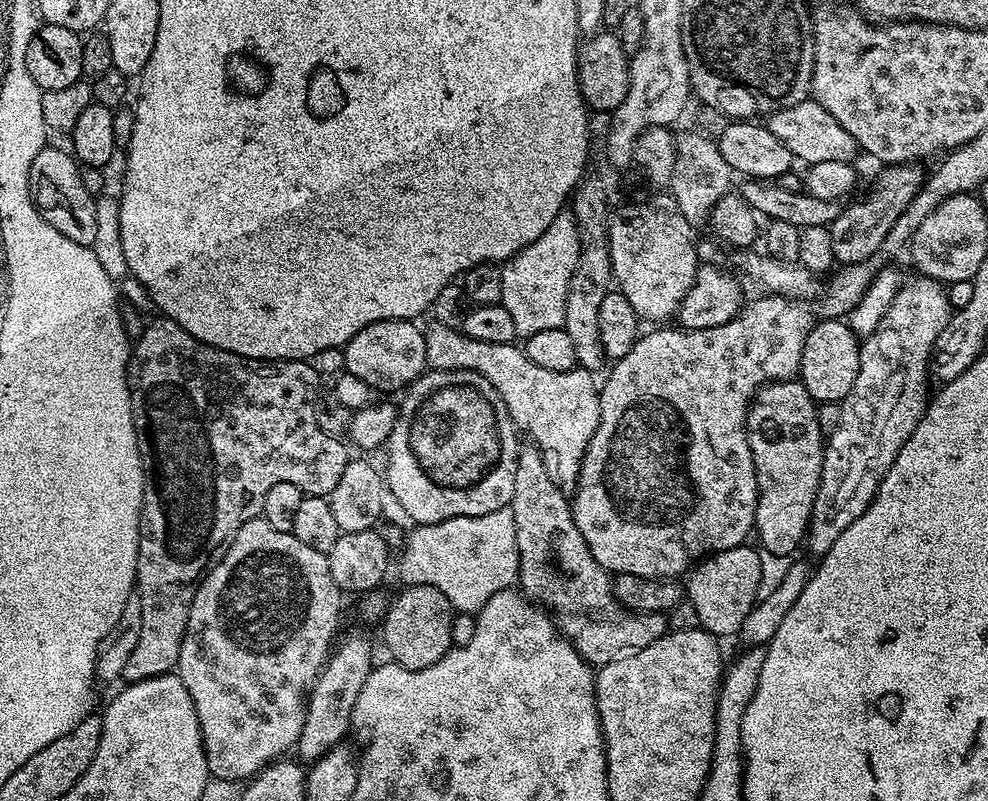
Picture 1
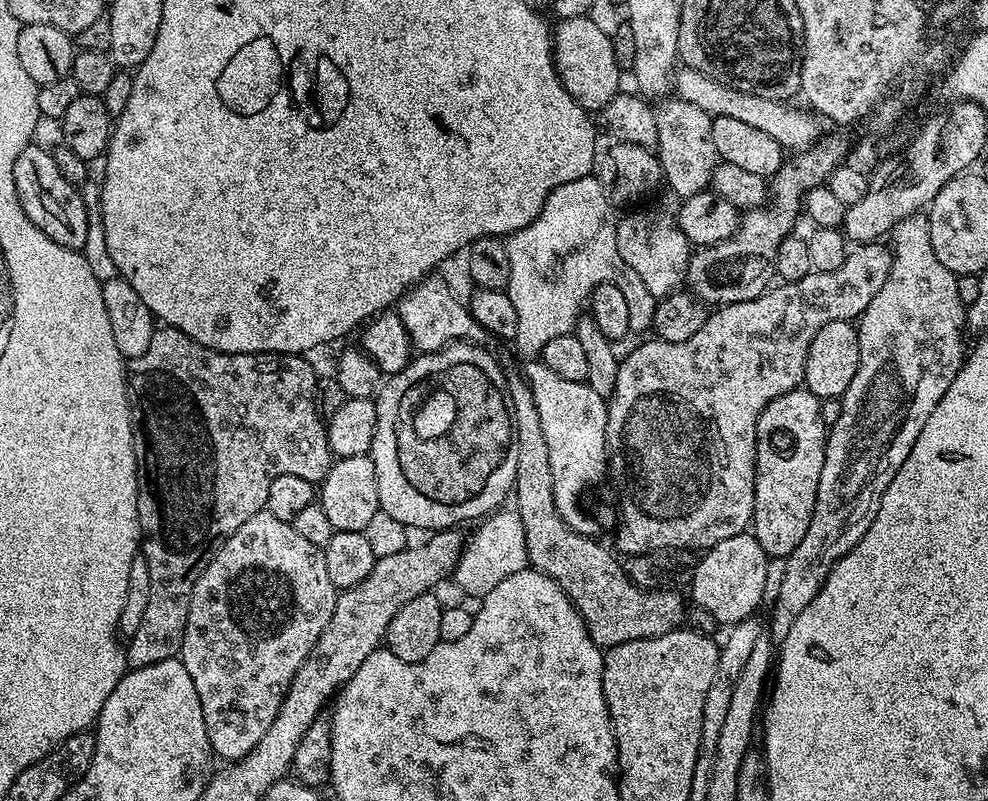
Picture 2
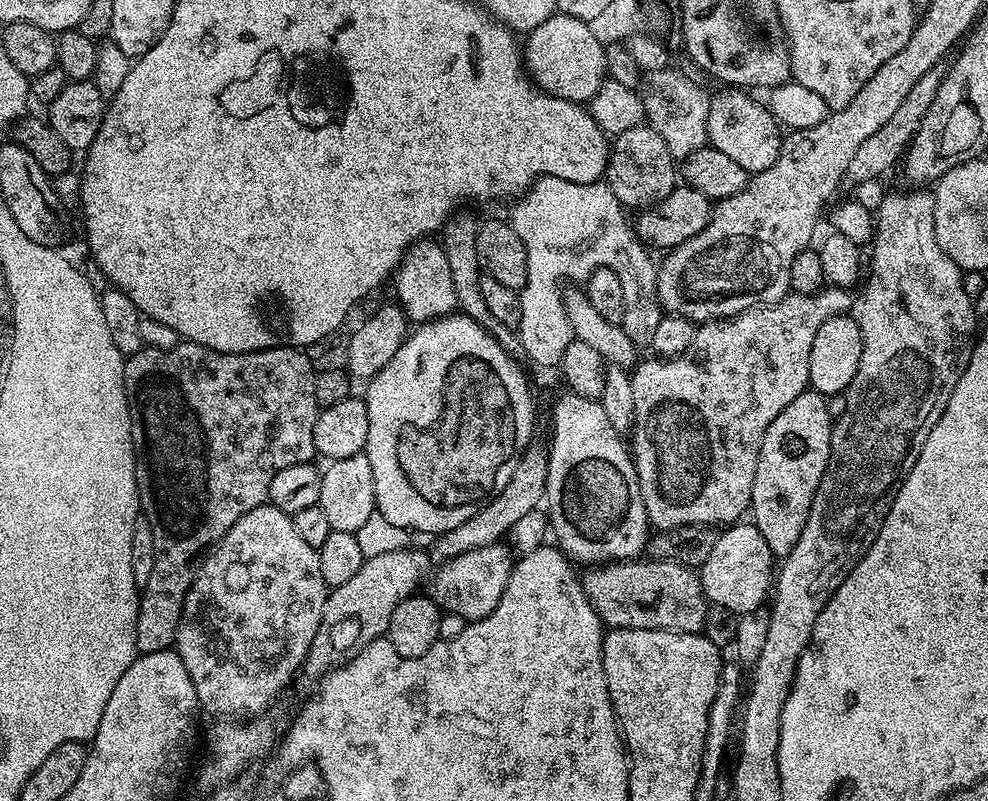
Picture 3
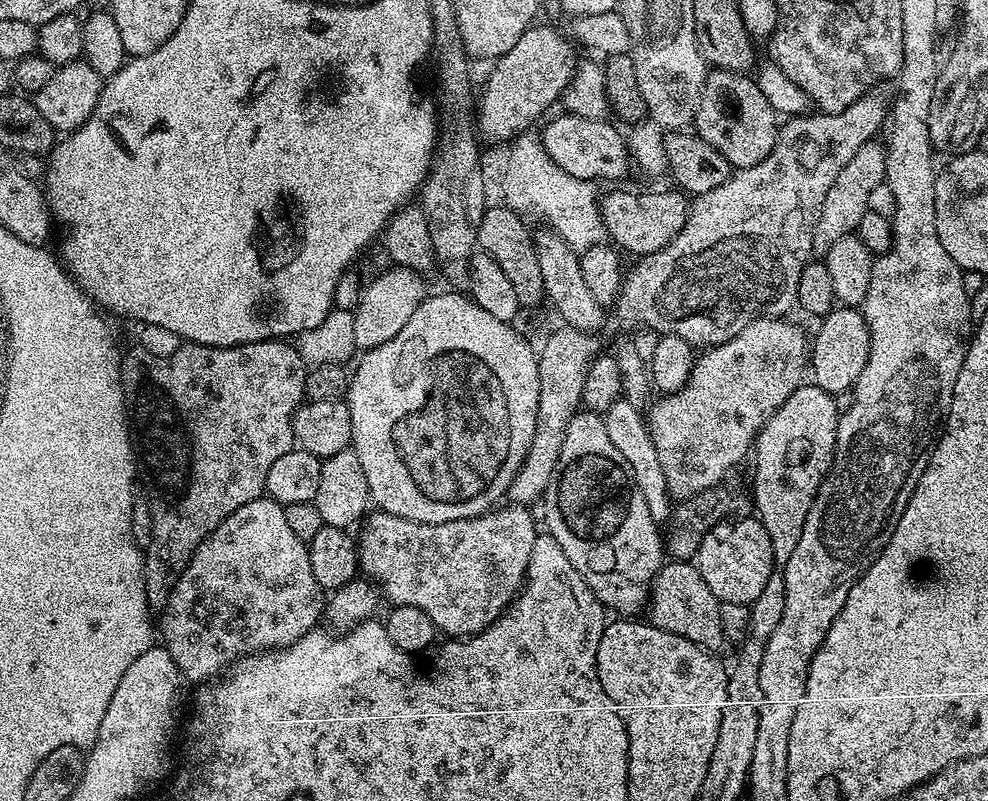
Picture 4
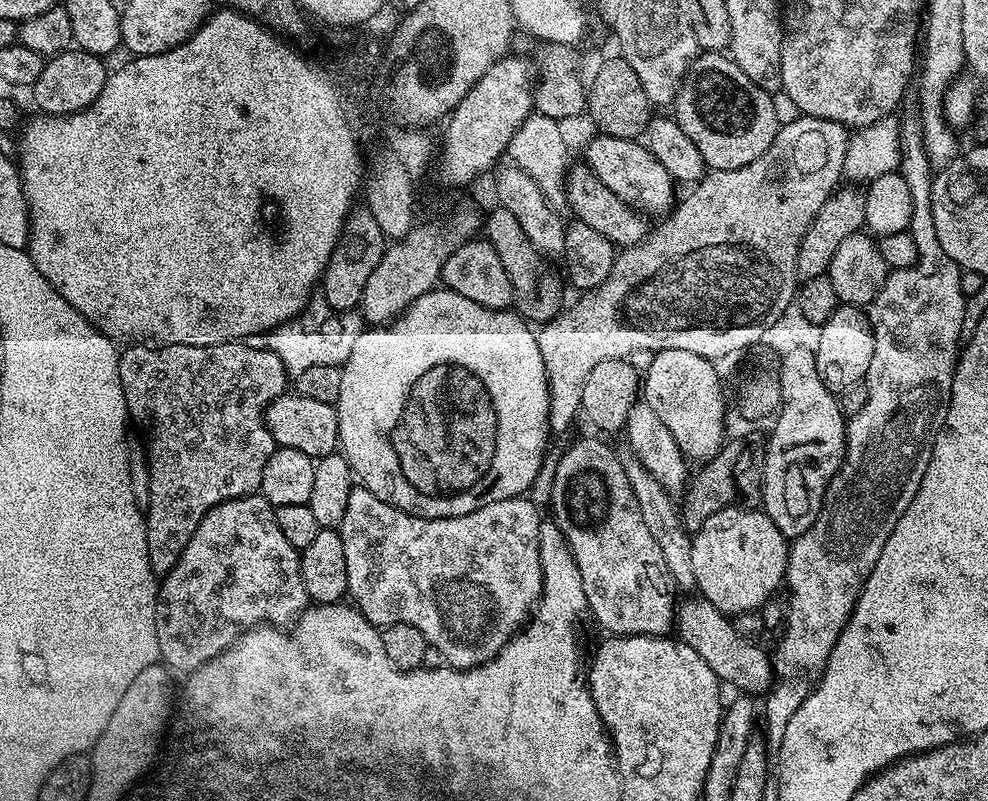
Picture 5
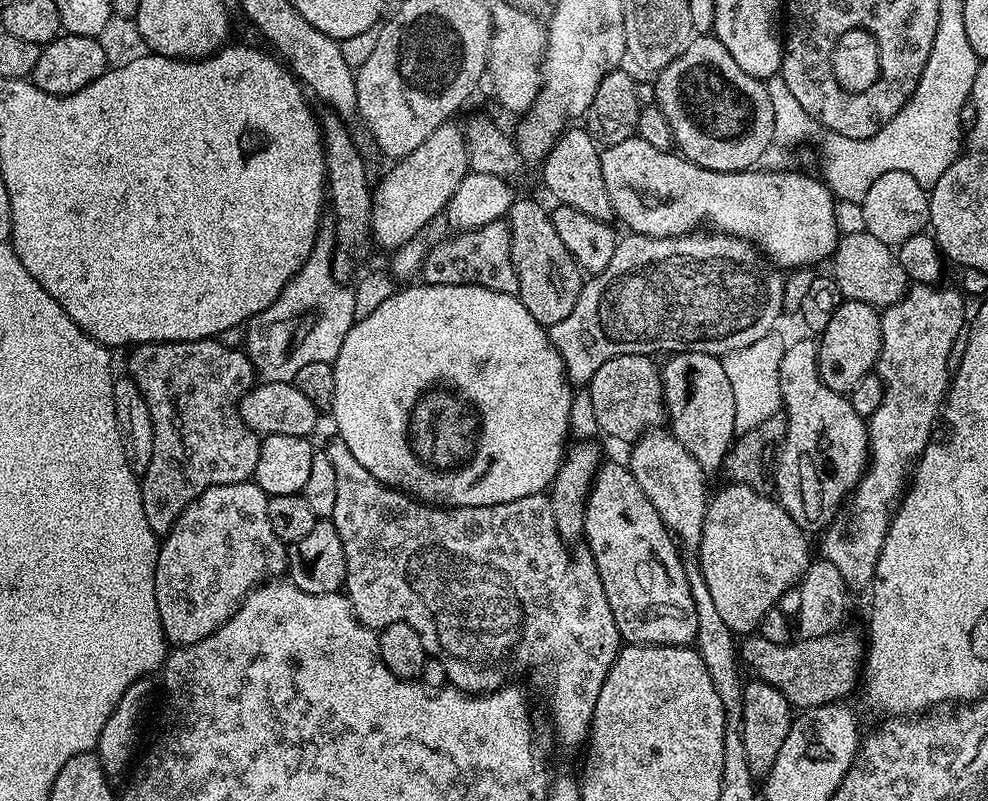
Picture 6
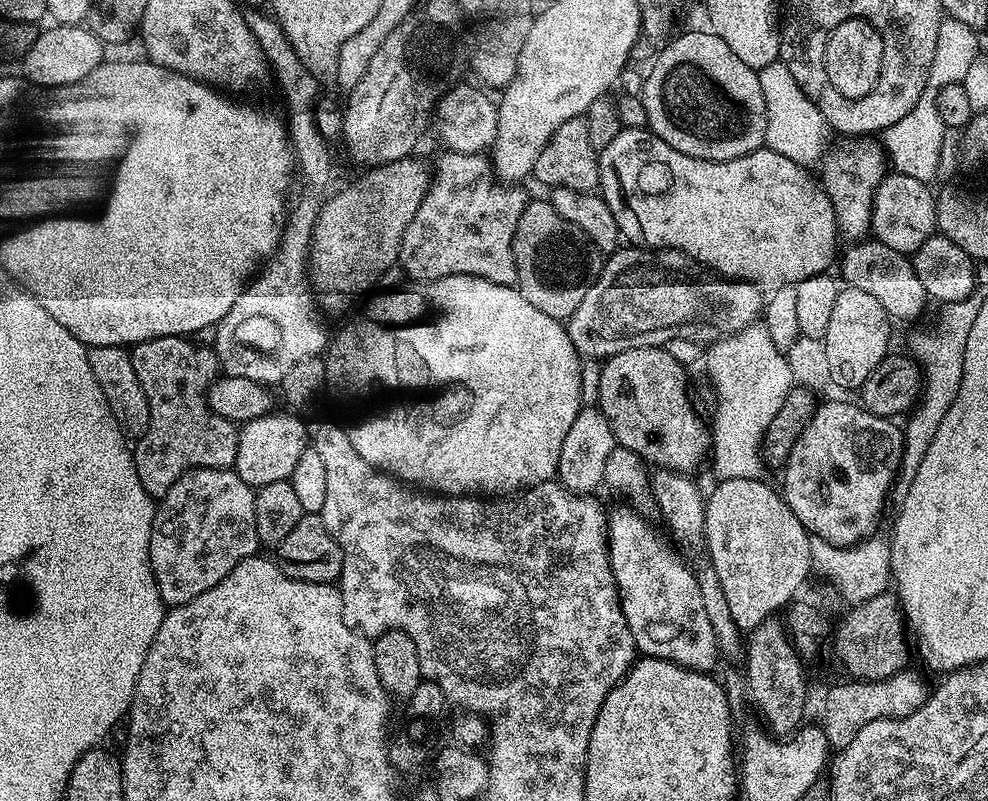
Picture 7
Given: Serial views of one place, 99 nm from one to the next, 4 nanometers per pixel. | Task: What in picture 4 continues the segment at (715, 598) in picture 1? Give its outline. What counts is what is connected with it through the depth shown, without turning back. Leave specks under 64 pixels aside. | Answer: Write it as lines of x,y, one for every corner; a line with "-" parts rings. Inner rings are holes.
729,518
716,524
702,538
702,546
696,551
694,563
700,569
706,586
722,602
738,602
751,606
754,598
762,594
767,578
774,569
770,538
759,519

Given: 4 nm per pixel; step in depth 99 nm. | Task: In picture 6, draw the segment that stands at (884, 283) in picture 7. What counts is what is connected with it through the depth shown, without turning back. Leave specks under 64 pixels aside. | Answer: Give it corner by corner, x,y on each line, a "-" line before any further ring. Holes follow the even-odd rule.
857,230
848,232
836,241
836,251
830,257
832,264
831,279
837,293
843,299
866,302
871,308
883,310
898,302
910,287
907,274
899,265
897,253
889,245
878,242
874,234

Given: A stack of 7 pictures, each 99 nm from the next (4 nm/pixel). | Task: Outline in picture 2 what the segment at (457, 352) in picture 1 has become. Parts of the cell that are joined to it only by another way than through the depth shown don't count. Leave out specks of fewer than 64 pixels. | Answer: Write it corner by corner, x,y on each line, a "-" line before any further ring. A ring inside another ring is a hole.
433,274
425,276
418,284
413,284
398,301
398,313
402,320
402,324
408,331
408,336
411,340
411,347
417,353
423,354
426,352
437,352
442,350
448,344
455,344
457,342
467,342
469,344
478,344
481,346
489,343
490,337
486,329
478,326
478,322
472,313
468,310
468,305
463,299
452,293
452,288
444,280
439,280
439,275
-
532,362
526,371
526,379
532,386
534,406
538,406
538,418
542,418
542,432
546,434
546,446
550,446
550,474
554,474
554,506
558,514
578,534
599,537
603,528
615,529
617,513
600,501
596,487
610,472
608,455
608,400
596,393
587,382
569,382
554,374
543,362

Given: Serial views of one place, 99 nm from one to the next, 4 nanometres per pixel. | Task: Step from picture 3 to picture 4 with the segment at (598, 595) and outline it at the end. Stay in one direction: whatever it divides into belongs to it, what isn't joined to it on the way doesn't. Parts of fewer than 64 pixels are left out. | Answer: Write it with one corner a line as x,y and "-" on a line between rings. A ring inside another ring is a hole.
673,559
661,564
660,571
652,577
646,601
646,620
651,627
666,630
669,636
680,636
687,643
716,654
726,644
720,629
721,603
714,590
706,586
706,578
702,578
695,563

